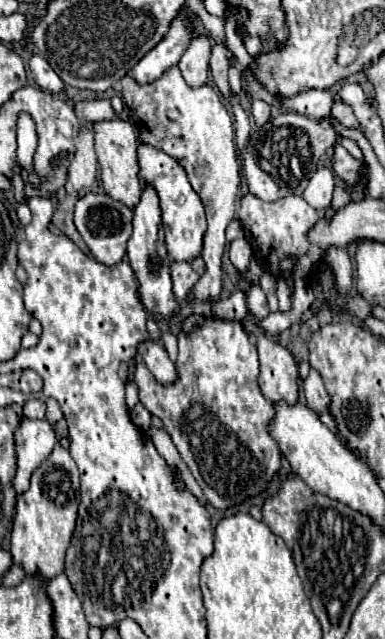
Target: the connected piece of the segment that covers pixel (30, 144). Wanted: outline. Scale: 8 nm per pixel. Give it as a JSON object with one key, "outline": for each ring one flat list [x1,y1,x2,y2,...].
{"outline":[[18,113,18,121,16,121,16,135,18,135,18,163,28,171,28,183,38,189,40,187,40,179,34,173,34,153,38,147,38,133,36,133,36,123,32,121,32,117,28,113]]}

